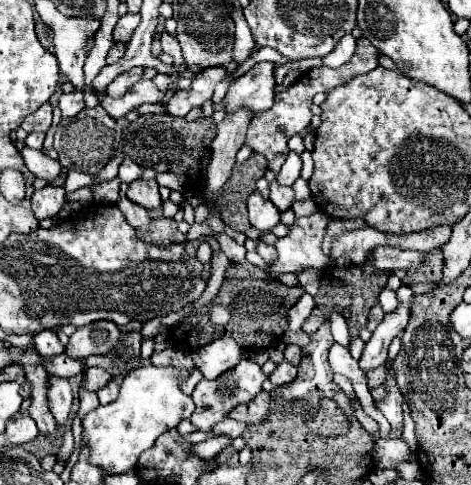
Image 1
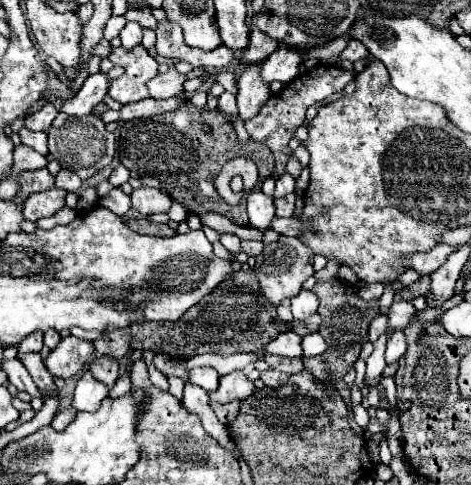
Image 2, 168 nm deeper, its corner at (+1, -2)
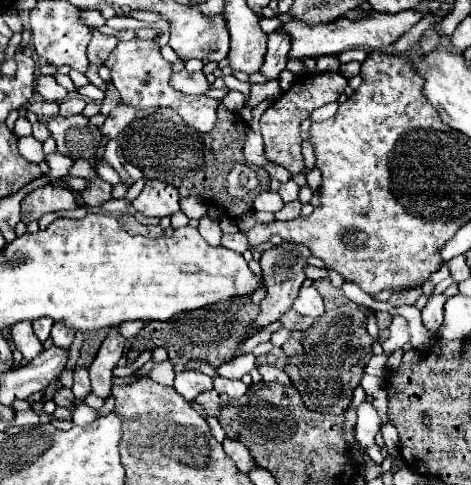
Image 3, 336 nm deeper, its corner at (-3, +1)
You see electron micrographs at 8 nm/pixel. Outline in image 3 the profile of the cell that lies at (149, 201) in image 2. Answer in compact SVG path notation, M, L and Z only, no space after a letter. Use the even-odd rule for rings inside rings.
M147 180L141 194L133 200L133 208L145 216L171 216L179 210L179 194L171 184Z

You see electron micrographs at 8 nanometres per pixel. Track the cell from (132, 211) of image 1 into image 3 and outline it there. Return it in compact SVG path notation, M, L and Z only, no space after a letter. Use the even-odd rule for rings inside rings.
M95 178L95 180L89 180L89 186L85 192L81 192L85 204L89 206L101 206L103 202L111 200L111 184L103 182L101 178Z

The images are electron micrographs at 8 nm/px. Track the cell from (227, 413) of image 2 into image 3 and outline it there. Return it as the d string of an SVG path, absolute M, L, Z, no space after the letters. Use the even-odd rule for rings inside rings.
M215 390L203 392L203 394L197 396L197 402L201 402L203 408L205 408L205 412L211 414L211 416L219 416L219 414L221 414L221 408L227 404L227 400L229 400L227 396L217 394Z

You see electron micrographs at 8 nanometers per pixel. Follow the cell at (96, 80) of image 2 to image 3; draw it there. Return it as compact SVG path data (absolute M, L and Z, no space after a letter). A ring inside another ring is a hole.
M69 98L69 100L63 100L61 102L61 110L59 114L61 116L73 116L73 114L81 114L81 110L85 108L85 100L83 98Z

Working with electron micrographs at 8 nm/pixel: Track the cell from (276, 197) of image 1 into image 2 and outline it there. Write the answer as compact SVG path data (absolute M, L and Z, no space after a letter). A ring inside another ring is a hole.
M291 193L291 195L287 195L287 197L281 197L281 199L275 199L277 217L293 217L293 211L295 211L295 199L297 199L295 193Z

